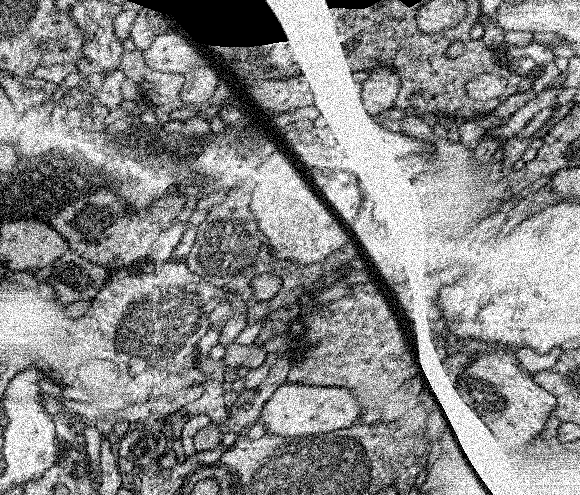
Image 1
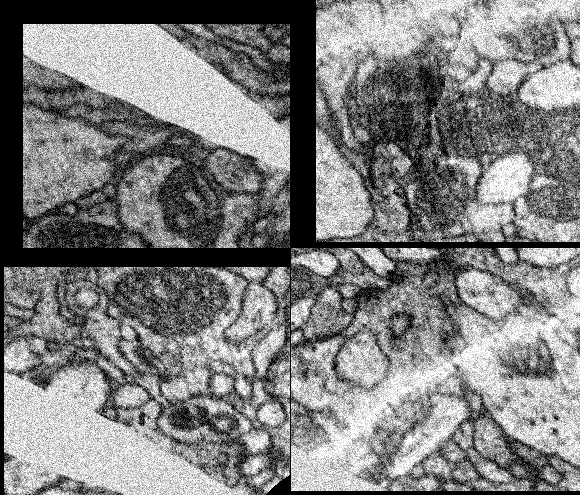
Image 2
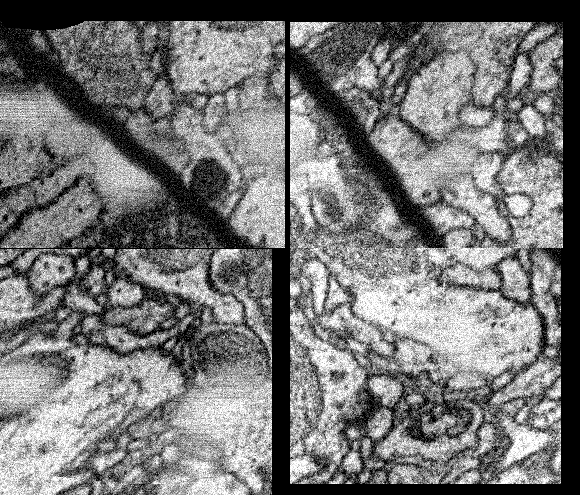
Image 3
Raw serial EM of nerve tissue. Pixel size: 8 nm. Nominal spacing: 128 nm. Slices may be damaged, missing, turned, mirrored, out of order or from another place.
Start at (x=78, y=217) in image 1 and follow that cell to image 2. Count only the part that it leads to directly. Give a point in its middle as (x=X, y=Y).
(x=441, y=202)

